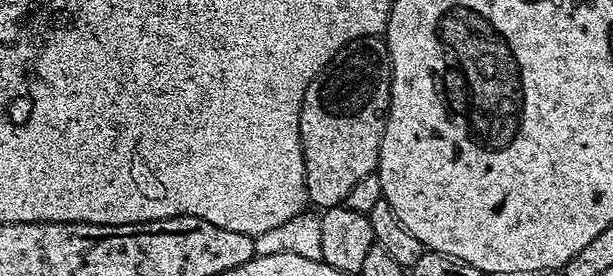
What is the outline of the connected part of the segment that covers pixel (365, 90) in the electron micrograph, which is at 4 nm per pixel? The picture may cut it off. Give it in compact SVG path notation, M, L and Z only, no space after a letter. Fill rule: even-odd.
M383 36L346 43L324 72L306 87L300 108L300 142L306 167L306 191L317 210L342 205L354 183L377 172L388 104L392 102L392 60Z

